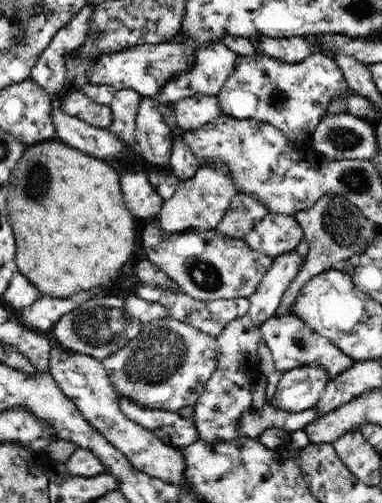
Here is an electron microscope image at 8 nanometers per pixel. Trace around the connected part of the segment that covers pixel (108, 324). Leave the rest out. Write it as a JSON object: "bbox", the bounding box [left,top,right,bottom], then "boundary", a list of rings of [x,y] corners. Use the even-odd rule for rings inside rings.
{"bbox":[51,296,141,360],"boundary":[[[102,296],[84,301],[70,313],[62,315],[51,329],[58,345],[76,354],[89,355],[97,360],[108,357],[117,349],[122,349],[141,330],[141,321],[136,317],[125,317],[125,299],[119,296]]]}

